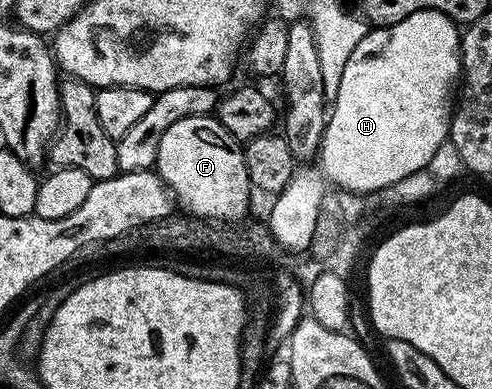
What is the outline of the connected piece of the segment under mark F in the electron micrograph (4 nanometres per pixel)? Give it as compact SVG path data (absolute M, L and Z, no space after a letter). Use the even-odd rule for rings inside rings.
M196 115L175 121L171 129L163 132L157 142L155 170L173 192L182 212L206 221L241 221L246 218L251 184L247 177L245 152L242 144L231 137L213 115Z

